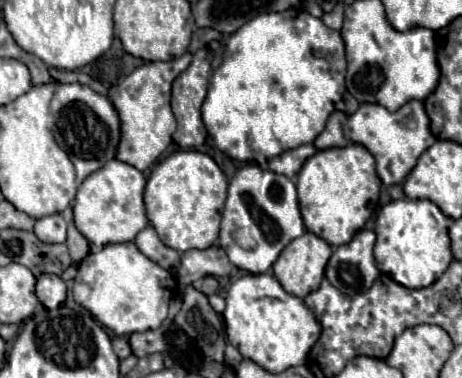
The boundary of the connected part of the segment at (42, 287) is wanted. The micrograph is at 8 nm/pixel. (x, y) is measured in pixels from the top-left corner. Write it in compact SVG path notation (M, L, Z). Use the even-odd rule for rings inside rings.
M41 274L37 278L37 298L45 308L59 308L65 302L65 282L55 274Z

